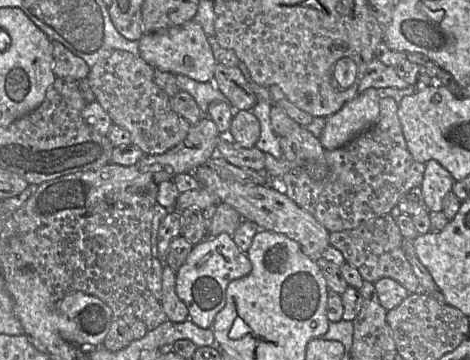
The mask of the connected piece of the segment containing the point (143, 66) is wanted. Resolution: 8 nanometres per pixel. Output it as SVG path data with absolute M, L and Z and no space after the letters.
M116 50L109 57L90 67L86 77L93 92L94 101L107 113L112 125L127 130L130 133L132 145L141 149L145 155L161 155L173 149L186 138L192 126L172 110L169 97L154 82L154 71L155 69L140 55Z

